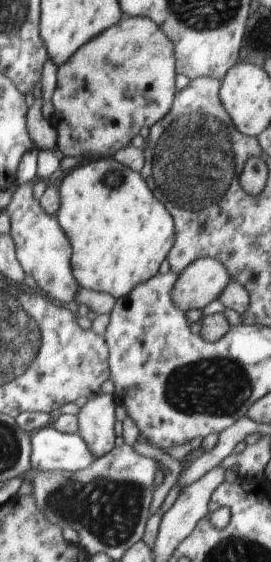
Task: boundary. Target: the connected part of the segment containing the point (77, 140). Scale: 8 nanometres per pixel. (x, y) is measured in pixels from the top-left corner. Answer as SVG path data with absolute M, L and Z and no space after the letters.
M126 17L121 19L115 26L102 32L98 37L92 38L85 46L82 46L67 62L58 68L58 84L52 96L54 113L52 123L58 132L56 150L63 156L80 156L93 154L93 158L112 157L122 148L131 145L131 141L140 133L142 128L155 126L166 114L170 113L173 106L177 89L175 88L175 53L172 42L162 34L162 30L150 19L145 17Z

